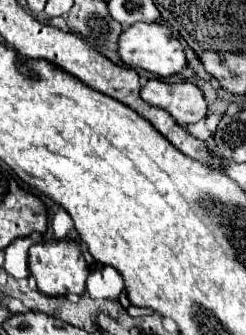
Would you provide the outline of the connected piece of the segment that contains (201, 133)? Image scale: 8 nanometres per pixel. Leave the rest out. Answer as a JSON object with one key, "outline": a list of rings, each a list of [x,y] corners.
{"outline":[[[200,120],[200,122],[194,122],[194,124],[190,124],[190,126],[186,128],[186,132],[188,132],[188,134],[192,134],[194,138],[202,140],[202,142],[206,142],[206,140],[210,138],[210,130],[206,128],[204,120]]]}

